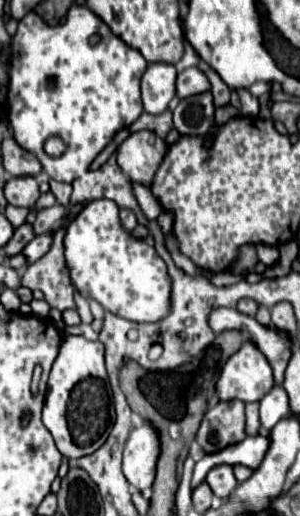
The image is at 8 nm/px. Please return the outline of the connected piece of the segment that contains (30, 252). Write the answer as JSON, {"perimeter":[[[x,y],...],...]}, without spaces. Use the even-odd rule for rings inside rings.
{"perimeter":[[[46,232],[42,236],[36,236],[30,244],[26,244],[26,248],[22,250],[22,254],[26,256],[26,262],[28,264],[34,264],[36,260],[40,260],[48,250],[50,250],[50,244],[52,244],[52,236]]]}

